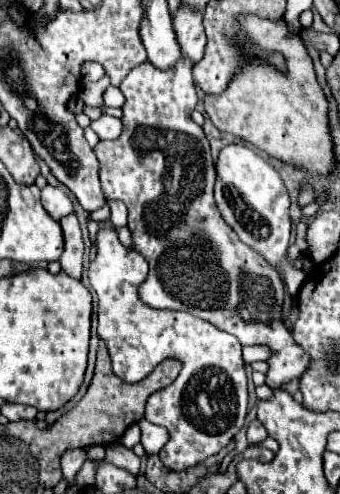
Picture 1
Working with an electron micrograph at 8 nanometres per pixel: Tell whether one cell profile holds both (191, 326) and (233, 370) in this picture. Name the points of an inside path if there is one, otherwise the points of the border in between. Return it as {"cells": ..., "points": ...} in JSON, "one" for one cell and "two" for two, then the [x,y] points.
{"cells":"one","points":[[204,356]]}

